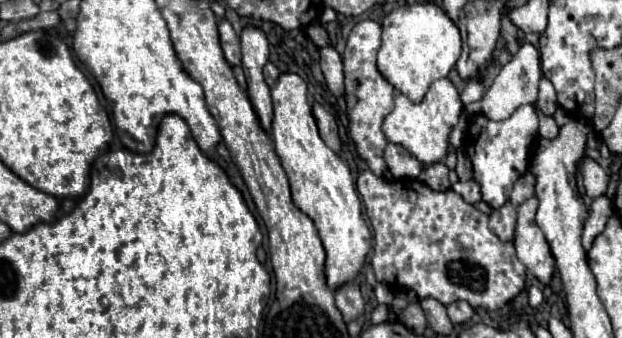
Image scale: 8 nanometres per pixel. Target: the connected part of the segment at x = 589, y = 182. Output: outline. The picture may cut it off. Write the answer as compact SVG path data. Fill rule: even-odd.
M582 156L582 160L578 162L578 170L582 174L582 184L584 184L584 190L586 190L586 196L596 196L596 194L602 194L602 190L598 192L598 188L606 188L606 172L604 168L592 160L590 156Z

